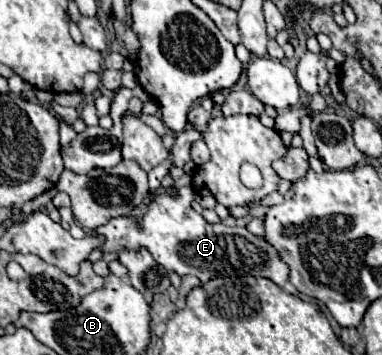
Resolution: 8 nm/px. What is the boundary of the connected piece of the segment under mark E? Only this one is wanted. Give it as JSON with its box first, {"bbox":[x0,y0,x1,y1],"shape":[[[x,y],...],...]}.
{"bbox":[94,185,288,287],"shape":[[[160,185],[150,199],[144,215],[140,219],[136,217],[114,217],[106,225],[100,225],[94,229],[94,235],[104,237],[102,245],[98,247],[102,253],[116,253],[122,251],[138,251],[148,249],[150,255],[158,265],[162,265],[166,271],[176,271],[180,277],[194,275],[202,283],[214,279],[214,277],[242,277],[242,275],[254,275],[254,277],[266,277],[272,279],[276,285],[284,287],[288,281],[288,267],[280,261],[278,253],[264,241],[262,237],[254,237],[246,227],[232,227],[224,233],[224,229],[210,225],[200,213],[192,209],[192,197],[194,191],[190,187],[180,187],[176,193],[172,193],[168,187]]]}

